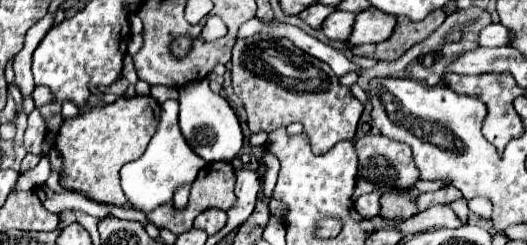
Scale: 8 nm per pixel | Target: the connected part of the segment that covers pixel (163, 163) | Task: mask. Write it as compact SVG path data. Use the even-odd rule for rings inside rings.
M166 100L162 104L162 116L160 116L160 126L154 138L150 140L146 152L134 160L122 166L120 178L122 178L122 190L126 194L126 200L130 202L130 208L142 212L146 220L150 214L156 210L156 206L170 204L174 200L174 192L184 186L192 184L196 180L196 174L206 162L192 152L192 148L186 144L184 136L180 134L178 128L178 100Z

